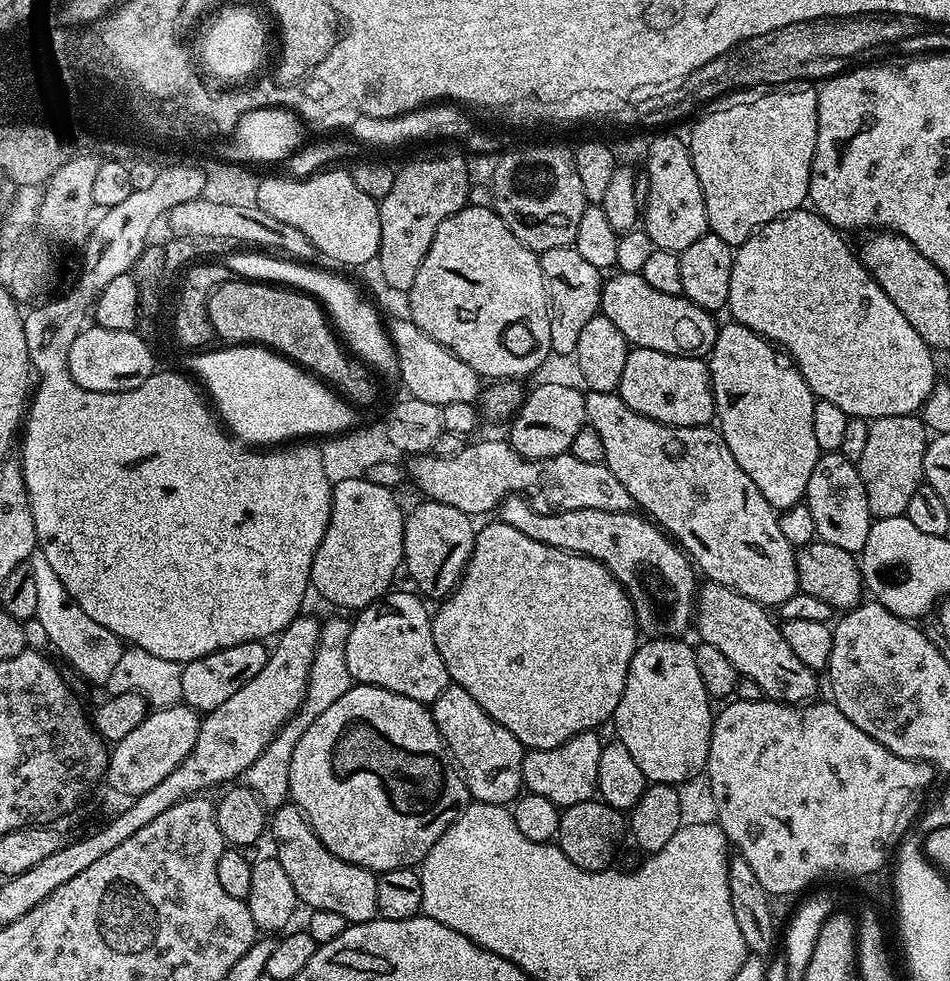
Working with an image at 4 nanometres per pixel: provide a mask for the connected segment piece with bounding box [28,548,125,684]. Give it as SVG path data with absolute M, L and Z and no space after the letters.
M39 548L32 553L28 563L34 572L34 588L37 591L36 620L45 627L49 643L86 679L104 684L125 652L124 642L73 603L58 574L51 569L46 554L42 554Z

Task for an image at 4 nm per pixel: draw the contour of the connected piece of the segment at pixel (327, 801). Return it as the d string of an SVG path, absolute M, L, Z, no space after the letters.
M353 683L352 688L346 690L346 694L342 694L338 698L338 702L334 702L334 706L330 706L330 710L318 714L318 718L314 718L314 726L310 726L306 730L306 734L302 734L302 742L298 742L298 746L294 746L294 758L290 758L288 790L291 803L304 813L308 825L312 827L317 838L324 843L326 850L330 850L330 854L334 854L354 866L369 868L377 874L419 865L420 861L426 858L430 846L434 846L434 842L438 842L438 838L442 838L445 830L459 818L462 810L466 810L470 803L468 787L464 785L463 776L460 775L448 749L444 747L444 739L440 737L440 731L434 722L431 711L414 698L394 694L390 690L378 686L357 683Z

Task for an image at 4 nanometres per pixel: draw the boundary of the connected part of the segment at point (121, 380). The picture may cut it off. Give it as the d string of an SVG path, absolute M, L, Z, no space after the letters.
M88 326L77 332L76 337L70 342L68 369L74 382L91 392L134 390L142 386L142 382L146 382L146 378L150 378L158 368L147 343L149 344L149 341L136 330L127 332Z

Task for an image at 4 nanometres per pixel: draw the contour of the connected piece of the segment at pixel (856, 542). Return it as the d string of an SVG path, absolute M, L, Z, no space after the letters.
M839 451L820 455L810 474L806 503L810 514L814 514L814 526L819 539L830 542L830 546L842 546L842 550L853 554L863 550L874 517L868 509L866 486L862 486L860 469L853 461Z

